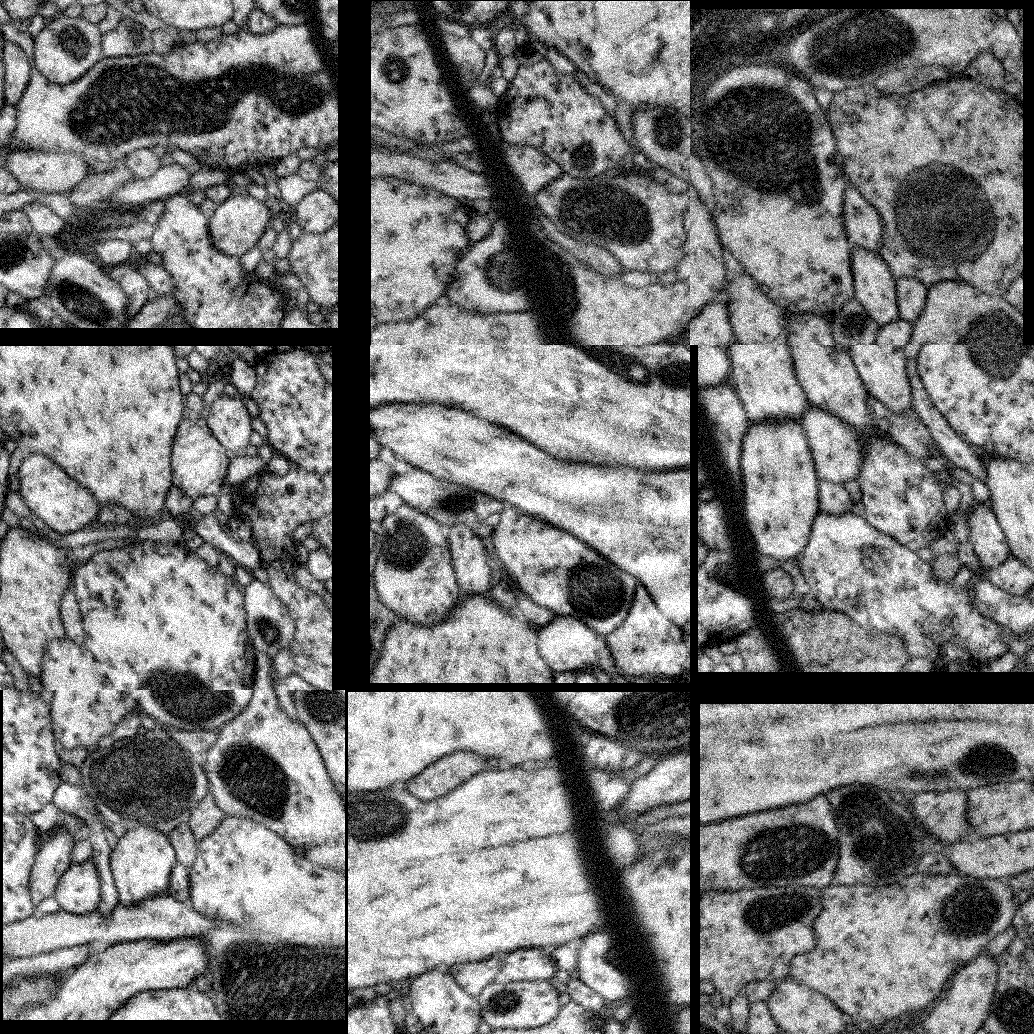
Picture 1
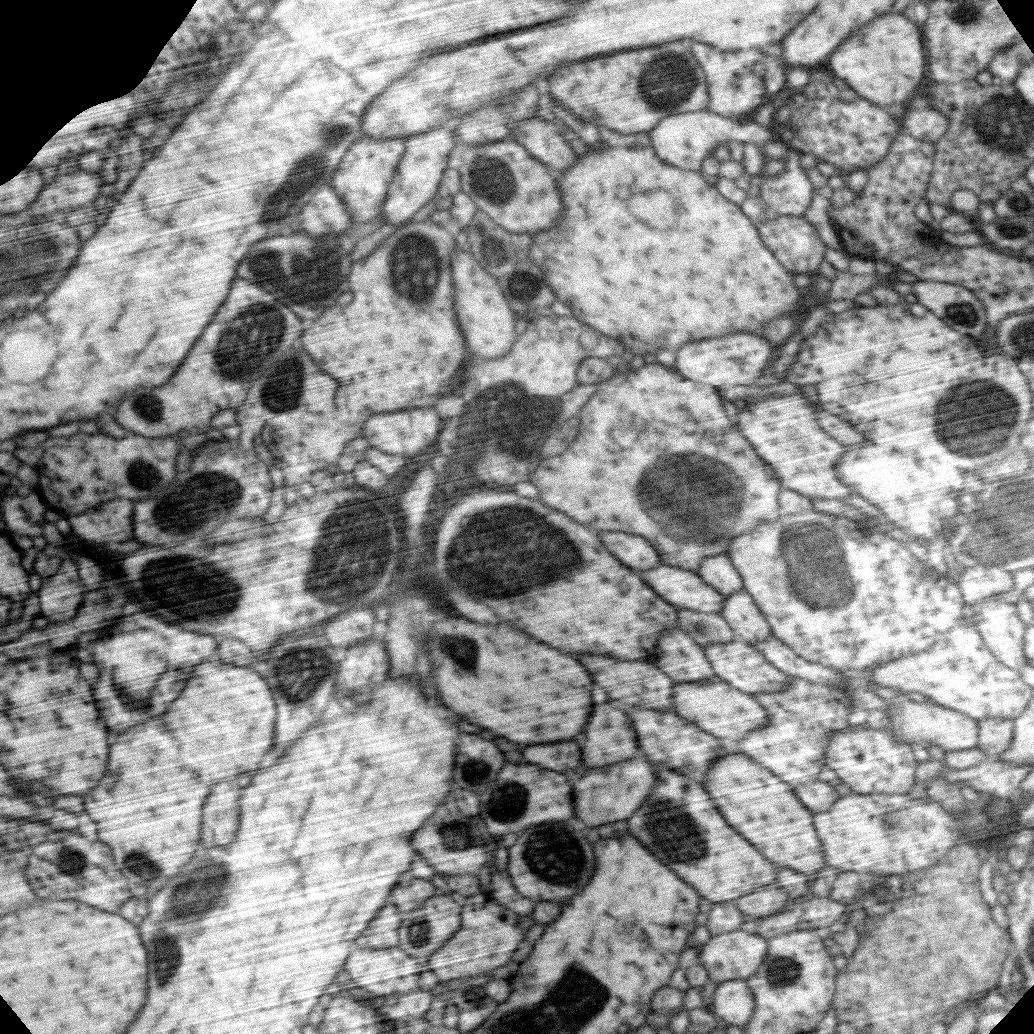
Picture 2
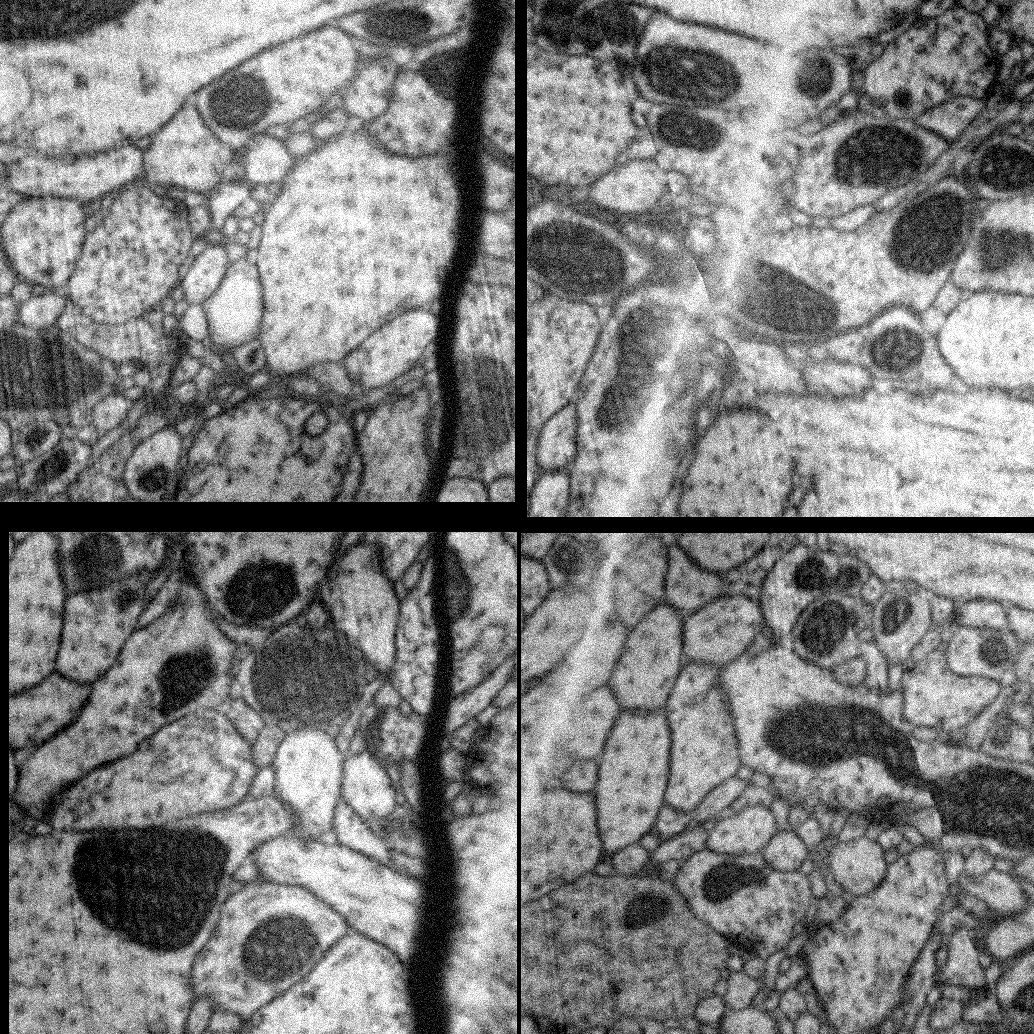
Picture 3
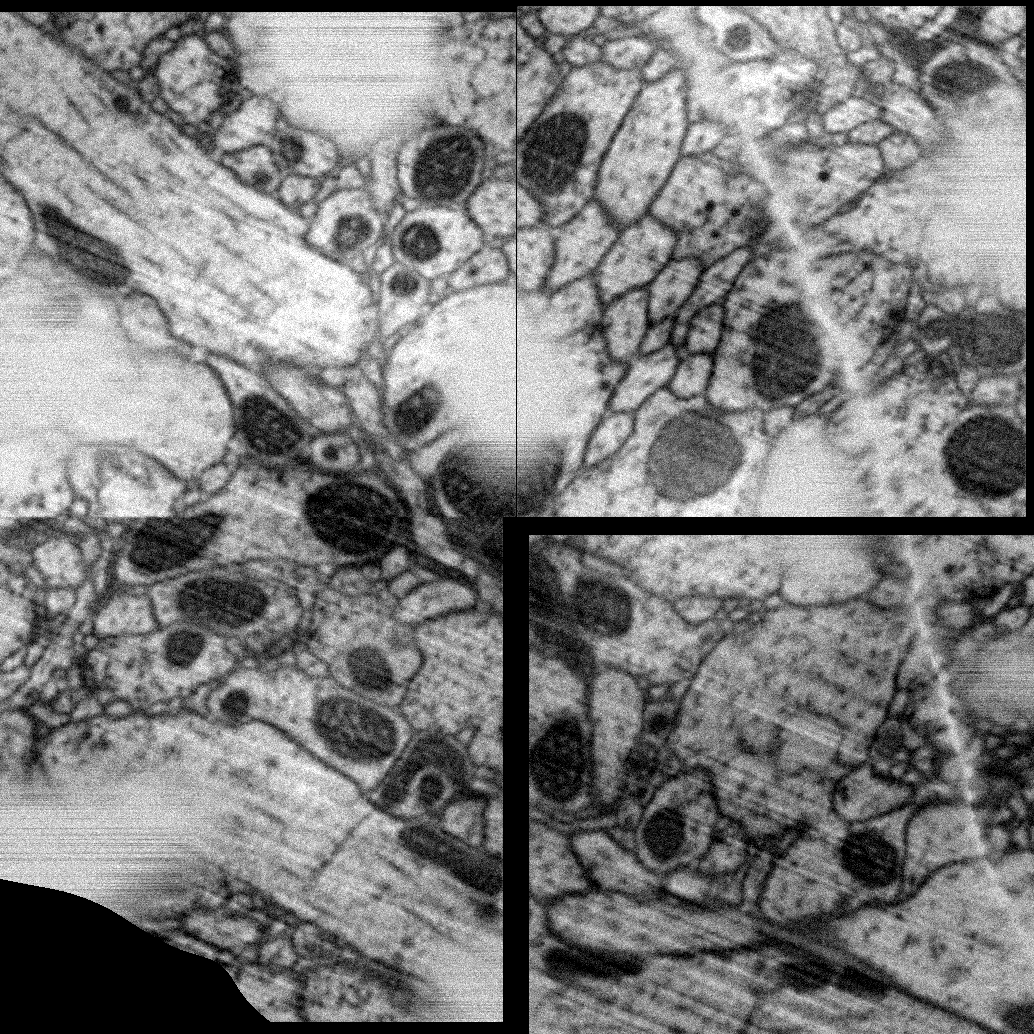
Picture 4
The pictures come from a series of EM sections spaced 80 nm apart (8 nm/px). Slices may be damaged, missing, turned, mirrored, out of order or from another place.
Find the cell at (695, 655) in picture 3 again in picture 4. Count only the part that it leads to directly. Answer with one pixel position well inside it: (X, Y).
(504, 209)

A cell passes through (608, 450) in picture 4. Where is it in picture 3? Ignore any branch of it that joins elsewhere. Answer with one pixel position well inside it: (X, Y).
(557, 445)

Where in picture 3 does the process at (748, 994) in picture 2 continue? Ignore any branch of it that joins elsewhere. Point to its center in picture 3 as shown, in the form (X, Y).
(784, 851)

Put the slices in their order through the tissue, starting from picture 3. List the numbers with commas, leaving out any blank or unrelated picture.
3, 1, 2, 4

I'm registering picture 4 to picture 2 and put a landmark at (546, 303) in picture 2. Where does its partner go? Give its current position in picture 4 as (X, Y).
(673, 691)

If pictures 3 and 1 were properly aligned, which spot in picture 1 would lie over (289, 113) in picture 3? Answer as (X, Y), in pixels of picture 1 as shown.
(540, 598)

